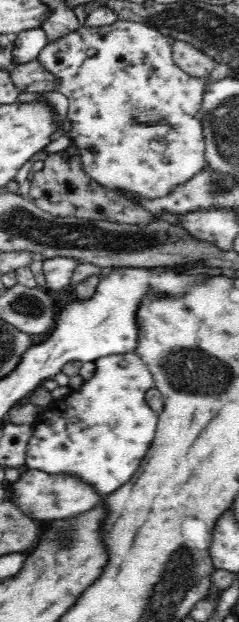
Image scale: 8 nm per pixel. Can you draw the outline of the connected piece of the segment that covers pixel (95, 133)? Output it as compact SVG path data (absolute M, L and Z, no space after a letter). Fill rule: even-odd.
M121 19L108 26L84 25L48 41L36 60L59 80L53 91L67 98L71 124L65 136L78 150L85 174L98 185L133 201L159 199L185 185L205 167L202 124L196 116L209 79L193 78L184 72L174 62L172 45L160 31Z

